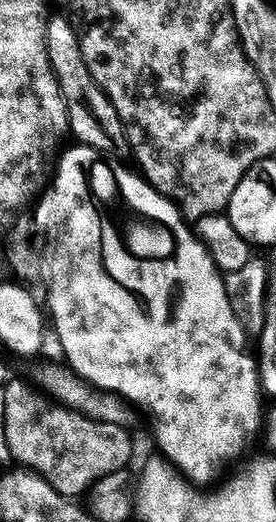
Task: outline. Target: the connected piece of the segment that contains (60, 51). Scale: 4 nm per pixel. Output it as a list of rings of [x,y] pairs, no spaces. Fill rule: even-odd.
[[[51,17],[46,24],[46,47],[48,48],[48,58],[54,69],[54,75],[58,78],[60,84],[60,92],[64,96],[64,104],[66,105],[66,120],[68,130],[71,135],[75,134],[77,141],[84,146],[90,146],[99,152],[105,150],[115,150],[118,154],[124,156],[130,154],[130,143],[126,141],[126,127],[122,125],[120,116],[116,112],[116,108],[112,108],[112,104],[108,100],[108,96],[96,84],[96,80],[92,80],[92,72],[88,72],[88,68],[84,64],[84,56],[78,47],[78,30],[75,23],[69,17],[54,18]]]

